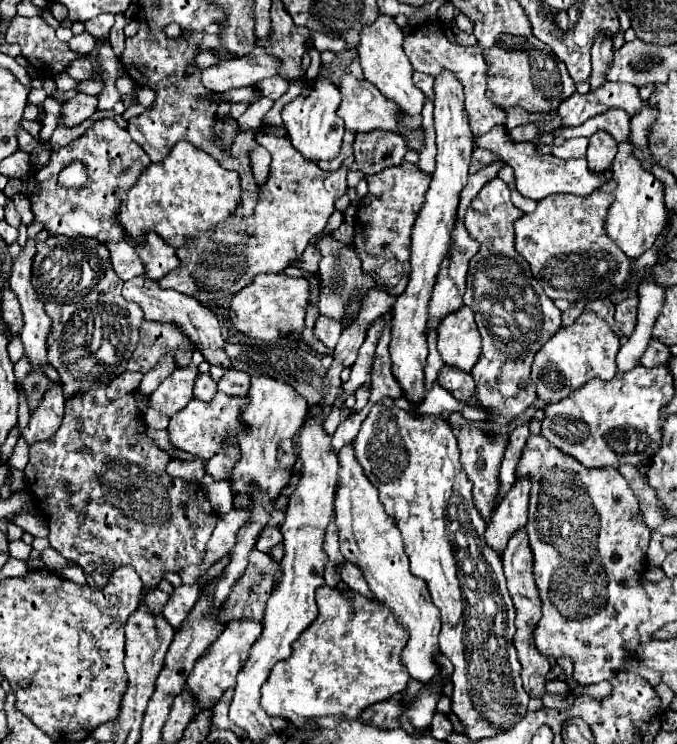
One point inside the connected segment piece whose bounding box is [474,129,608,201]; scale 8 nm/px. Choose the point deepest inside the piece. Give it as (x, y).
(537, 176)

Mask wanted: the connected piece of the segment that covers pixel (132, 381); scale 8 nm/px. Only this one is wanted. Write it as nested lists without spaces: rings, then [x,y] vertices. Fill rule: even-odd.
[[[122,373],[118,375],[108,387],[106,387],[106,393],[110,399],[118,399],[118,397],[124,397],[124,395],[130,395],[136,391],[136,387],[140,385],[142,381],[142,373]]]

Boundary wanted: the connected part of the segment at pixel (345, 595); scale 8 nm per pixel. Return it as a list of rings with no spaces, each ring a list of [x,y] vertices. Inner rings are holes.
[[[328,585],[316,589],[316,621],[292,643],[290,659],[276,663],[262,687],[260,705],[268,715],[286,719],[294,727],[304,725],[304,717],[360,717],[368,705],[386,701],[406,689],[410,677],[404,665],[400,665],[400,649],[404,649],[404,641],[408,641],[408,629],[398,623],[396,615],[380,601],[350,595],[352,591],[338,591]]]

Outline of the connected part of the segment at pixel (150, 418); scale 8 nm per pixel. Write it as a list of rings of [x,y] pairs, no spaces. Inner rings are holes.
[[[149,408],[144,415],[145,424],[154,430],[166,430],[169,425],[170,418],[154,409]]]

